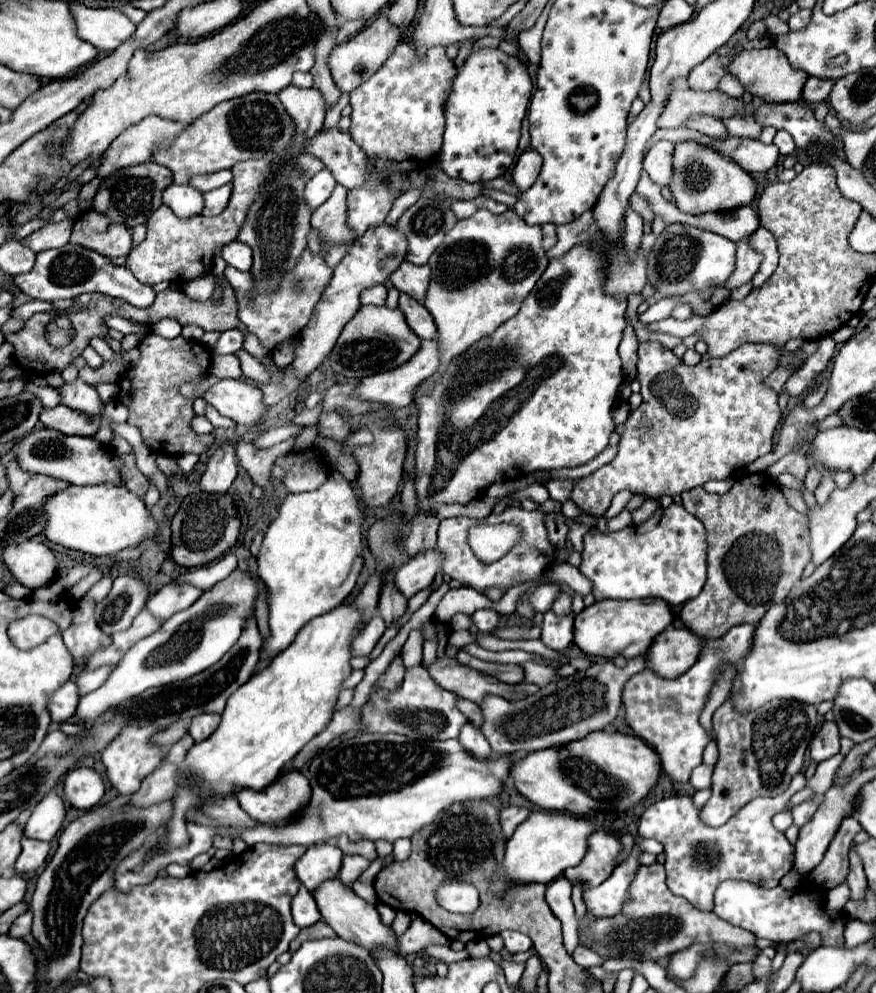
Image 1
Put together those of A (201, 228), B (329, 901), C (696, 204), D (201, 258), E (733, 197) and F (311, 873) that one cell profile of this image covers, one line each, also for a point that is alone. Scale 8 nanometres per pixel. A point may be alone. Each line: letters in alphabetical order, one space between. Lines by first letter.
A D
B
C E
F

